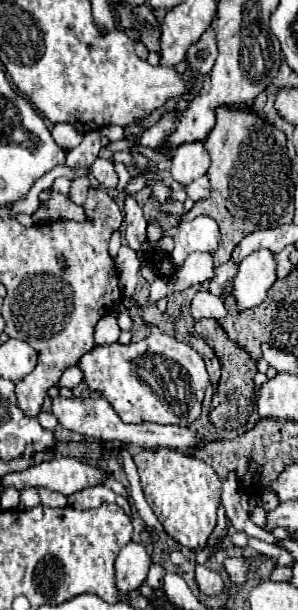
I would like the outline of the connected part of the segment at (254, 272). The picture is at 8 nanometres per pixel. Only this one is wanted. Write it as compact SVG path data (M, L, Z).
M253 251L241 261L233 289L241 309L257 307L265 299L269 287L277 281L275 269L277 261L271 251Z

